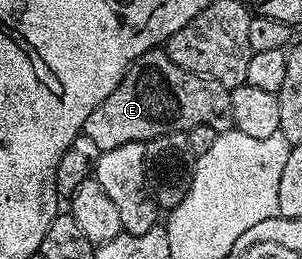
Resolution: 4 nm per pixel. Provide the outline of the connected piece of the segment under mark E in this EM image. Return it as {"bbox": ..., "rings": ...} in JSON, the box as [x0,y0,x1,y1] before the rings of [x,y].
{"bbox":[82,49,234,152],"rings":[[[155,49],[136,57],[136,61],[124,73],[120,85],[88,113],[88,121],[84,121],[82,134],[92,137],[92,142],[98,146],[99,152],[116,149],[129,143],[149,143],[151,139],[161,135],[185,133],[196,125],[208,125],[218,132],[229,131],[234,127],[232,117],[231,88],[220,85],[220,81],[212,81],[203,75],[192,73],[188,69],[180,69],[176,61],[167,57],[165,50]]]}

